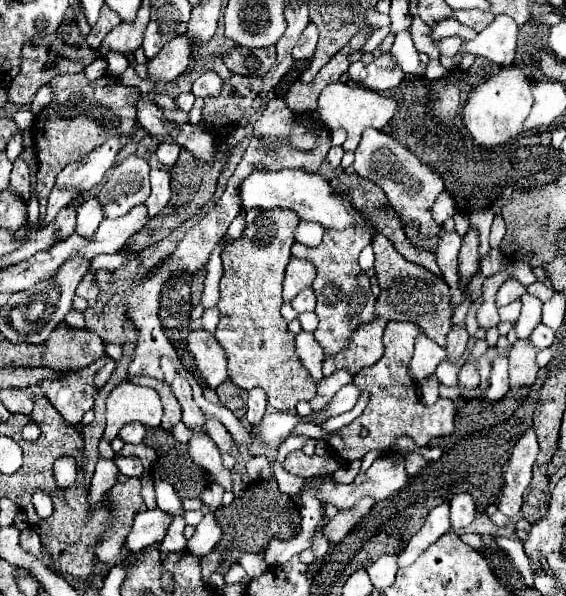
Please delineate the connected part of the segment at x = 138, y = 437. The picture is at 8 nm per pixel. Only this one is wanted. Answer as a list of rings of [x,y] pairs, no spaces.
[[[128,424],[120,430],[118,434],[124,442],[132,442],[132,444],[140,444],[144,442],[144,436],[146,436],[146,426],[144,424]]]

